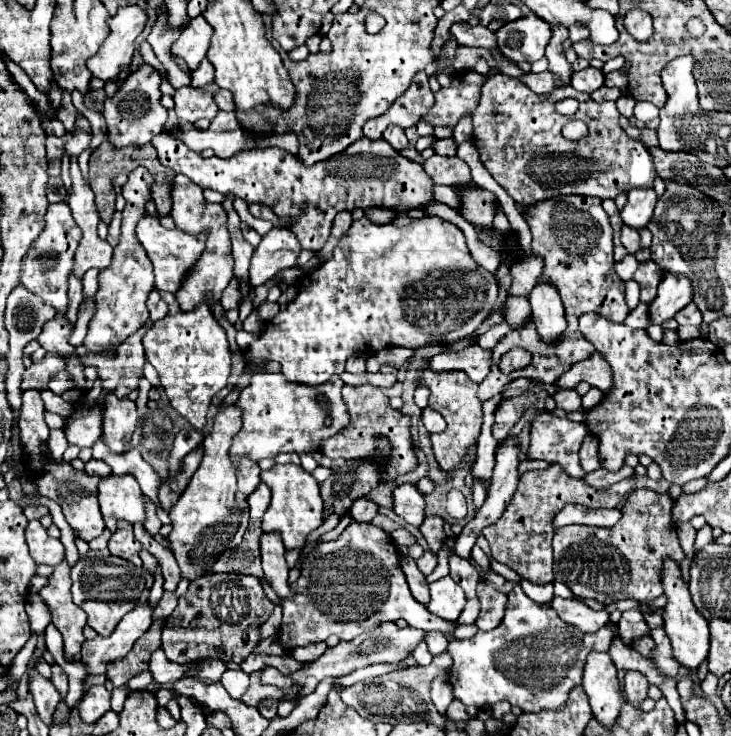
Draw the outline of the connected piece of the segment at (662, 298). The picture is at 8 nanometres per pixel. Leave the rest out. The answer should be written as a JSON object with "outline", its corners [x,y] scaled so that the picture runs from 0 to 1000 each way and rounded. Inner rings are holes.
{"outline":[[[912,374],[902,385],[899,404],[888,412],[888,436],[891,442],[907,442],[912,433],[921,433],[929,420],[943,414],[948,406],[945,382],[940,376]]]}

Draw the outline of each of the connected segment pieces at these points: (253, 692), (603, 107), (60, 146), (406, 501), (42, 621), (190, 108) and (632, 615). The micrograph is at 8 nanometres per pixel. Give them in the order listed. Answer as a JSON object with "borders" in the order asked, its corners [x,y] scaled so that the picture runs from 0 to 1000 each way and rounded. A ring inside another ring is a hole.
{"borders":[[[[349,912],[343,914],[343,931],[338,936],[338,942],[330,947],[330,952],[341,961],[352,961],[360,950],[365,947],[373,947],[373,950],[384,950],[387,947],[387,939],[376,931],[360,931],[357,928],[357,914],[360,912]]],[[[672,102],[658,121],[658,140],[647,156],[647,194],[655,202],[658,219],[666,232],[713,281],[767,265],[808,265],[819,270],[841,270],[847,262],[858,262],[863,257],[893,257],[893,243],[899,240],[885,200],[877,192],[863,189],[850,175],[847,159],[850,154],[841,137],[814,140],[808,129],[781,121],[781,115],[765,118],[751,129],[735,129],[726,126],[726,121],[710,107],[694,102]],[[765,132],[792,135],[789,154],[778,159],[759,154],[756,143],[765,137]],[[781,162],[795,162],[803,167],[806,183],[798,192],[778,192],[767,183],[770,170]]],[[[96,178],[82,186],[77,194],[77,186],[73,183],[64,185],[62,200],[63,200],[63,212],[66,217],[70,216],[82,216],[89,207],[90,194],[101,185],[100,179]]],[[[543,659],[538,667],[538,694],[557,711],[573,716],[579,708],[581,681],[568,659]]],[[[42,808],[37,814],[37,836],[42,844],[42,863],[51,863],[51,865],[59,863],[62,852],[70,846],[70,836],[53,808]]],[[[264,118],[242,121],[237,137],[242,159],[260,167],[267,167],[275,159],[291,162],[294,154],[300,151],[289,126],[280,126],[280,124],[264,121]]],[[[855,830],[847,844],[847,863],[854,876],[860,882],[869,882],[869,874],[888,863],[891,855],[882,846],[882,838],[877,830]]]]}

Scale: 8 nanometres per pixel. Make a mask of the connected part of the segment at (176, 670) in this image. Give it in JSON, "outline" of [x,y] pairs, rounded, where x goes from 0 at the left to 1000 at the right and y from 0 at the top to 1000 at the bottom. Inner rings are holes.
{"outline":[[[215,882],[215,885],[207,890],[204,912],[209,914],[209,923],[212,923],[215,928],[234,928],[234,925],[250,923],[253,906],[250,906],[250,904],[242,904],[242,901],[234,901],[234,898],[226,893],[226,887],[223,887],[220,882]]]}

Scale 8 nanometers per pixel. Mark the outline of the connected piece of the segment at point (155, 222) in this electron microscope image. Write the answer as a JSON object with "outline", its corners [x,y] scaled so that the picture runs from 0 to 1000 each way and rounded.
{"outline":[[[196,295],[187,306],[187,325],[193,327],[193,333],[198,336],[209,365],[212,365],[212,387],[215,393],[223,395],[234,395],[239,398],[248,387],[250,374],[256,371],[256,365],[269,355],[272,344],[278,344],[278,322],[261,322],[245,311],[226,311],[215,295]]]}

